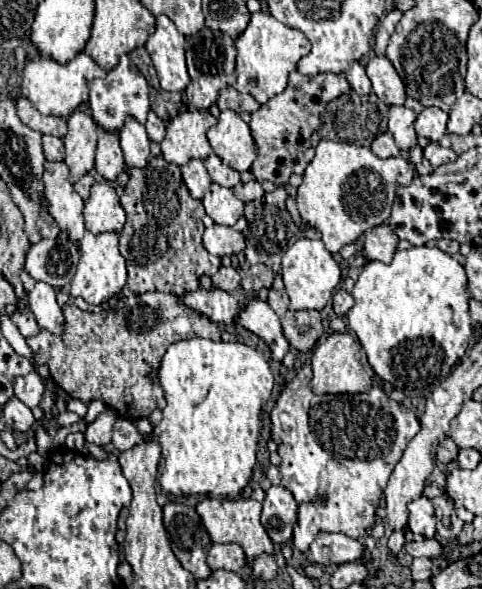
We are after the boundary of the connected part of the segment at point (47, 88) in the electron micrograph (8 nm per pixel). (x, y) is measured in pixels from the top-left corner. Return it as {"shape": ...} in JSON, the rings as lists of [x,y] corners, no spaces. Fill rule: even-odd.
{"shape":[[[85,51],[77,53],[75,59],[67,63],[59,63],[51,57],[37,55],[37,59],[29,61],[27,67],[24,68],[20,88],[23,97],[31,99],[31,103],[35,103],[35,107],[43,115],[67,117],[71,111],[75,111],[79,105],[87,101],[89,81],[95,77],[103,77],[103,75],[107,75],[107,71],[101,69]]]}

